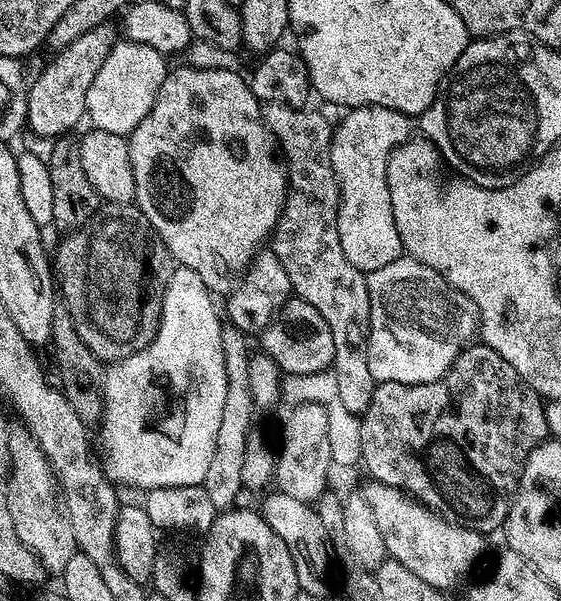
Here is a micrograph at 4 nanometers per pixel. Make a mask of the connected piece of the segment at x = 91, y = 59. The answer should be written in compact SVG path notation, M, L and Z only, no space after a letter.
M109 25L96 27L83 37L75 37L67 49L56 52L50 63L46 62L41 70L36 72L33 84L29 90L27 101L27 127L33 130L34 136L42 139L56 139L70 134L80 119L86 118L85 102L87 89L91 89L91 81L95 81L95 73L107 61L107 53L115 42L115 36Z

